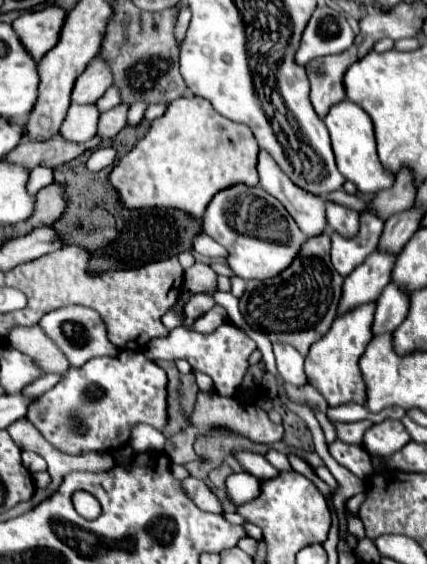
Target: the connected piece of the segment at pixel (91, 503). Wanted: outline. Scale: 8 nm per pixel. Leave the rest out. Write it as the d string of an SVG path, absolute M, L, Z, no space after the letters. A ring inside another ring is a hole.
M76 491L72 497L76 511L85 519L96 519L101 513L98 500L88 492Z

